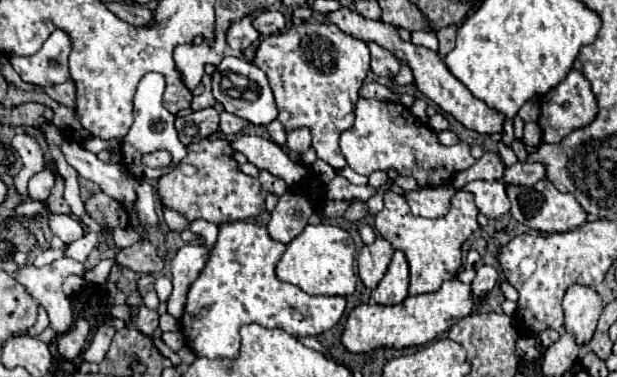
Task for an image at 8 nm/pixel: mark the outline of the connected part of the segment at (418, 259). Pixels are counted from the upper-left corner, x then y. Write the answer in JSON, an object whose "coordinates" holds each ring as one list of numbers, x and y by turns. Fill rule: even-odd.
{"coordinates":[[457,191,451,199,451,209,441,219,423,219,415,217,409,211,407,201,393,193,385,193,385,207,375,215,375,229,383,239,387,239,395,249,401,249,409,261,411,269,411,285,409,295,421,295,421,293,433,293,437,291,445,281,455,279,459,267,461,267,461,243,469,239,469,235,479,229,477,225,479,209,475,207,473,193]]}

